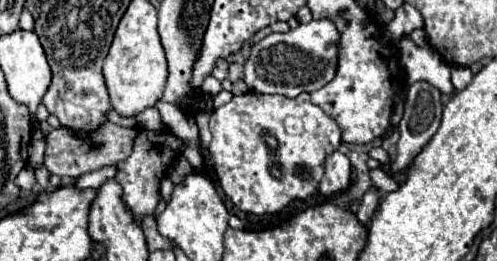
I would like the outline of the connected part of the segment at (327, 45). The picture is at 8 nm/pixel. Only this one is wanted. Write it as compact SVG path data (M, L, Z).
M319 19L301 23L287 33L271 33L263 41L251 47L251 55L245 63L245 77L243 81L251 91L257 93L277 93L283 97L297 97L301 93L319 91L327 85L339 65L339 41L341 33L331 19Z

